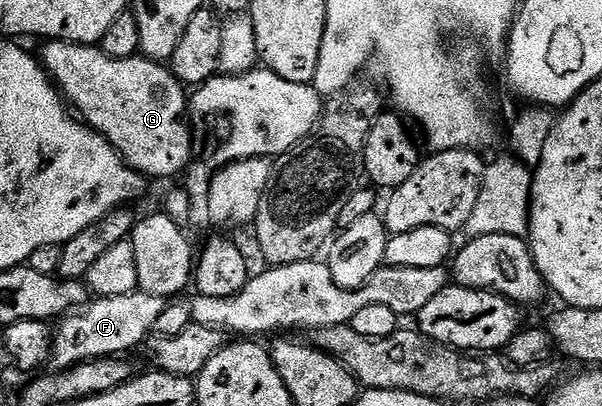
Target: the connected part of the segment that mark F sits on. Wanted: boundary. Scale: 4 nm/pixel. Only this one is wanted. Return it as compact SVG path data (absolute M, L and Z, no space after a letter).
M139 289L125 295L96 297L75 313L69 313L59 320L52 336L52 371L65 371L78 363L90 363L93 359L124 357L136 346L143 344L155 332L158 317L162 317L166 300L154 297Z

